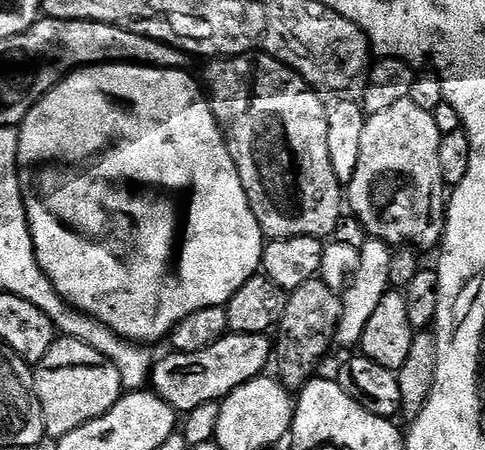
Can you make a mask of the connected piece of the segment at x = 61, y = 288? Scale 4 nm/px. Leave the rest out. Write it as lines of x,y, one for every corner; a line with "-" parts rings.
102,64
82,68
55,84
26,114
18,128
23,155
28,155
29,166
36,168
36,196
27,197
26,211
38,266
66,304
112,328
128,342
137,340
140,344
152,344
163,336
165,339
190,314
207,308
225,307
228,300
246,286
249,278
261,271
264,263
264,231
258,218
254,218
242,178
228,149
228,141
214,118
205,89
192,74
178,68
146,68
138,64

